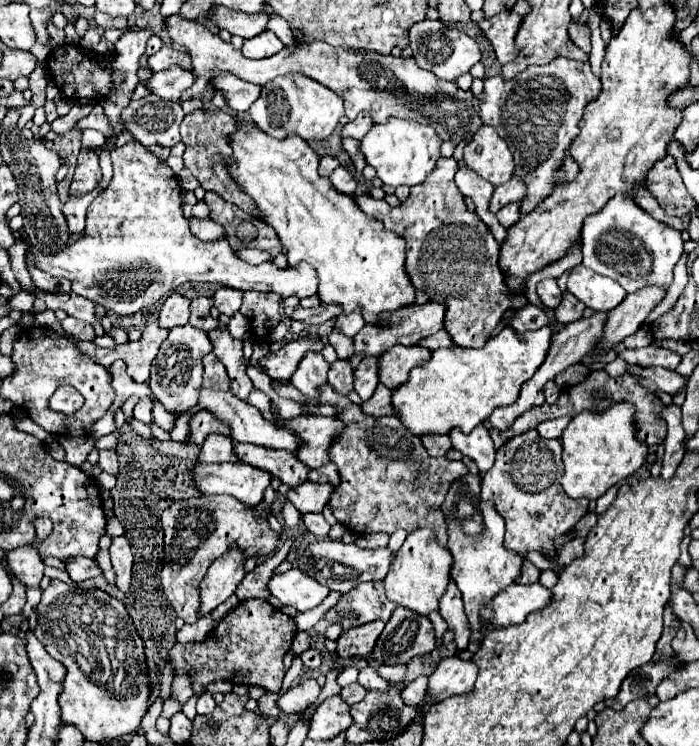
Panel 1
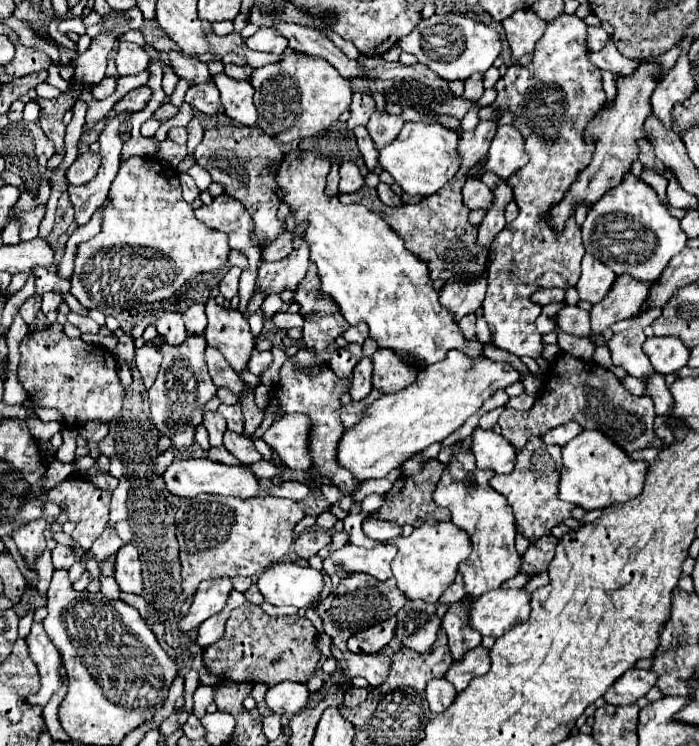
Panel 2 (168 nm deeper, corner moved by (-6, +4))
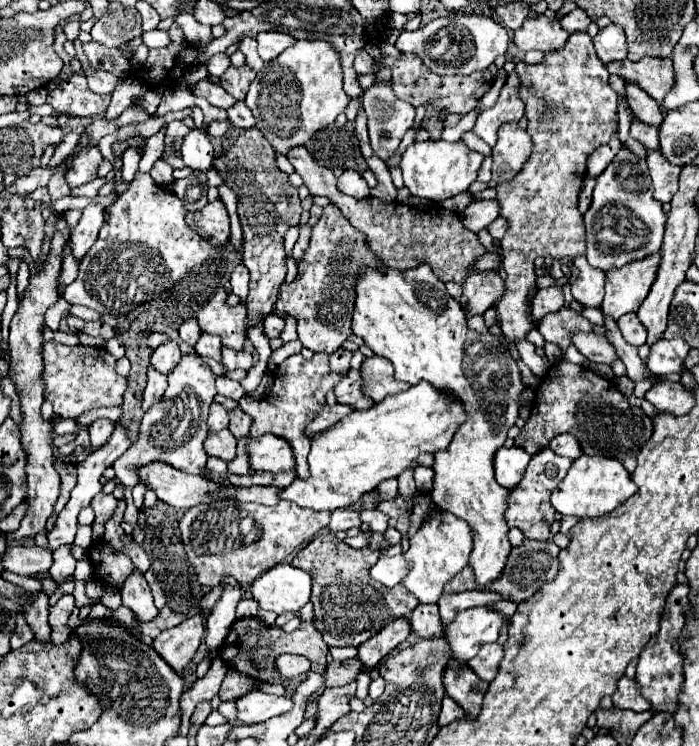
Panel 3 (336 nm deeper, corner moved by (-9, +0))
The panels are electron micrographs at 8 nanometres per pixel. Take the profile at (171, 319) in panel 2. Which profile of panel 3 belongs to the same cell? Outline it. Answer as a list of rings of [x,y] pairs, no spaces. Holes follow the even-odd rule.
[[[166,341],[154,349],[150,361],[152,361],[154,369],[158,369],[160,373],[170,373],[174,369],[174,365],[178,365],[180,357],[182,357],[180,345],[176,341]]]

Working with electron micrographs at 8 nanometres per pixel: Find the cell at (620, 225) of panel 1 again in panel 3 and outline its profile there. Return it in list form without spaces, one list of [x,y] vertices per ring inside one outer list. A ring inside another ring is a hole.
[[[622,149],[596,181],[592,205],[584,215],[588,263],[608,271],[610,267],[618,269],[630,261],[640,261],[650,253],[658,253],[664,237],[666,215],[662,203],[652,195],[654,189],[646,161],[636,157],[632,151]]]

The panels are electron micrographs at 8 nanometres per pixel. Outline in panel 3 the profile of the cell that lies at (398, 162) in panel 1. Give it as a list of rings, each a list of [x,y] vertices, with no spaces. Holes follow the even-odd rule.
[[[414,141],[404,153],[398,167],[404,173],[404,185],[410,189],[412,195],[430,199],[430,201],[444,201],[448,197],[458,195],[460,191],[468,189],[470,183],[476,179],[478,167],[484,157],[472,149],[468,149],[462,141],[448,143],[448,141]]]

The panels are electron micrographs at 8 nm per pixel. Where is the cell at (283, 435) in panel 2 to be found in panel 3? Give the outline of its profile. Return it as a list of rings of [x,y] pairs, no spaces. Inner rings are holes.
[[[272,433],[250,439],[250,467],[256,471],[292,471],[296,467],[294,451],[288,441],[278,441]]]

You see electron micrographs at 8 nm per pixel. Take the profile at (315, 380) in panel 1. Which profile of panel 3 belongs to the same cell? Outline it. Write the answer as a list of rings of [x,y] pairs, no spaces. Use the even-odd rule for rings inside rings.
[[[328,203],[324,207],[324,213],[320,221],[312,229],[310,247],[306,249],[302,261],[298,263],[298,277],[290,285],[280,287],[278,301],[274,305],[274,311],[278,315],[292,315],[298,321],[298,337],[304,347],[308,347],[314,353],[334,353],[340,349],[340,345],[352,335],[352,311],[354,311],[354,281],[360,267],[380,267],[382,261],[370,251],[366,237],[358,233],[346,217],[340,213],[340,209],[334,203]]]

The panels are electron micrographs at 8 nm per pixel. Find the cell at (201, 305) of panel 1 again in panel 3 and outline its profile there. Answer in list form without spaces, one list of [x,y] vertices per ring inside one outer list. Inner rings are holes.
[[[192,317],[192,319],[184,321],[184,323],[178,327],[178,333],[180,333],[180,339],[182,339],[184,343],[188,343],[190,347],[194,347],[196,341],[198,341],[198,337],[202,335],[202,329],[200,329],[200,325],[198,325],[198,319]]]

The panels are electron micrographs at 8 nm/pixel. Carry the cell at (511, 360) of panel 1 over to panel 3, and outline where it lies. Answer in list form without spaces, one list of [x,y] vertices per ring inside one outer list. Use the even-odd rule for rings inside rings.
[[[420,381],[418,385],[402,391],[398,395],[390,395],[380,403],[374,403],[368,411],[352,411],[348,417],[338,421],[332,429],[312,437],[312,449],[308,455],[310,479],[294,479],[290,487],[282,491],[282,499],[294,501],[300,507],[314,511],[334,511],[358,501],[364,493],[372,491],[380,481],[398,477],[402,471],[410,467],[420,453],[438,453],[450,445],[458,427],[466,421],[466,409],[462,401],[442,389],[434,389],[428,381]]]

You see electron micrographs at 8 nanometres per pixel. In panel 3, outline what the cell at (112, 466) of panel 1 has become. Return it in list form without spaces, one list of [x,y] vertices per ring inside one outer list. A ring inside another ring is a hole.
[[[98,419],[90,425],[90,445],[92,451],[100,449],[102,445],[106,445],[106,441],[110,441],[110,433],[114,431],[114,423],[108,419]]]

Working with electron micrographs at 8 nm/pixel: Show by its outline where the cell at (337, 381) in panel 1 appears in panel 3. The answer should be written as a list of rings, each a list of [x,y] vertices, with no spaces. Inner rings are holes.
[[[338,349],[336,353],[330,355],[330,369],[334,373],[346,373],[350,369],[350,359],[352,359],[352,353],[350,351]]]

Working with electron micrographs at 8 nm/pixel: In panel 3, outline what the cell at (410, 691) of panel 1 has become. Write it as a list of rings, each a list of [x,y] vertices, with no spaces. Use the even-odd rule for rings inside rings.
[[[450,697],[442,699],[442,709],[440,709],[440,717],[438,717],[440,725],[448,725],[450,721],[454,721],[462,715],[464,715],[464,709],[454,699],[450,699]]]

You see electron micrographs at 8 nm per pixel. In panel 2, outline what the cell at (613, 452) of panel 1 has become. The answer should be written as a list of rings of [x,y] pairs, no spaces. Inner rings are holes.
[[[587,433],[569,441],[563,447],[563,469],[559,481],[559,499],[573,503],[585,511],[607,509],[615,503],[625,503],[635,499],[643,491],[647,463],[631,461],[623,449],[619,449],[613,441],[607,441],[603,433]]]

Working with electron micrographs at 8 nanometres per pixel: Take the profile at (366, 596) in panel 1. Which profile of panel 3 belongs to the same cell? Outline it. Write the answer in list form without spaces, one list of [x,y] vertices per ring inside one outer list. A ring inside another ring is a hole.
[[[322,533],[314,537],[304,549],[300,549],[292,559],[294,567],[300,567],[312,575],[314,625],[318,631],[322,631],[326,645],[362,645],[390,621],[408,617],[418,605],[418,599],[402,585],[396,585],[392,589],[378,589],[378,585],[374,585],[370,579],[368,569],[378,559],[378,549],[382,547],[388,547],[382,533],[374,533],[370,537],[368,549],[352,549],[344,541],[336,539],[334,533]]]

